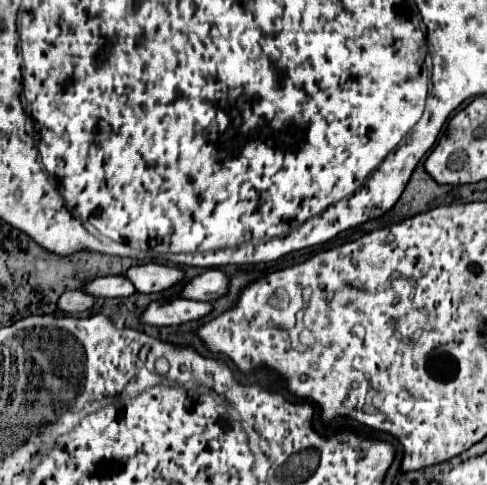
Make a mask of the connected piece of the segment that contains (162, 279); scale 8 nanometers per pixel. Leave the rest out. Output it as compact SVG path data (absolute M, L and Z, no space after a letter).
M147 263L147 265L137 265L131 267L125 277L133 281L139 293L159 293L165 289L171 289L179 285L185 277L185 273L177 267L167 267L167 265L157 265L157 263Z

